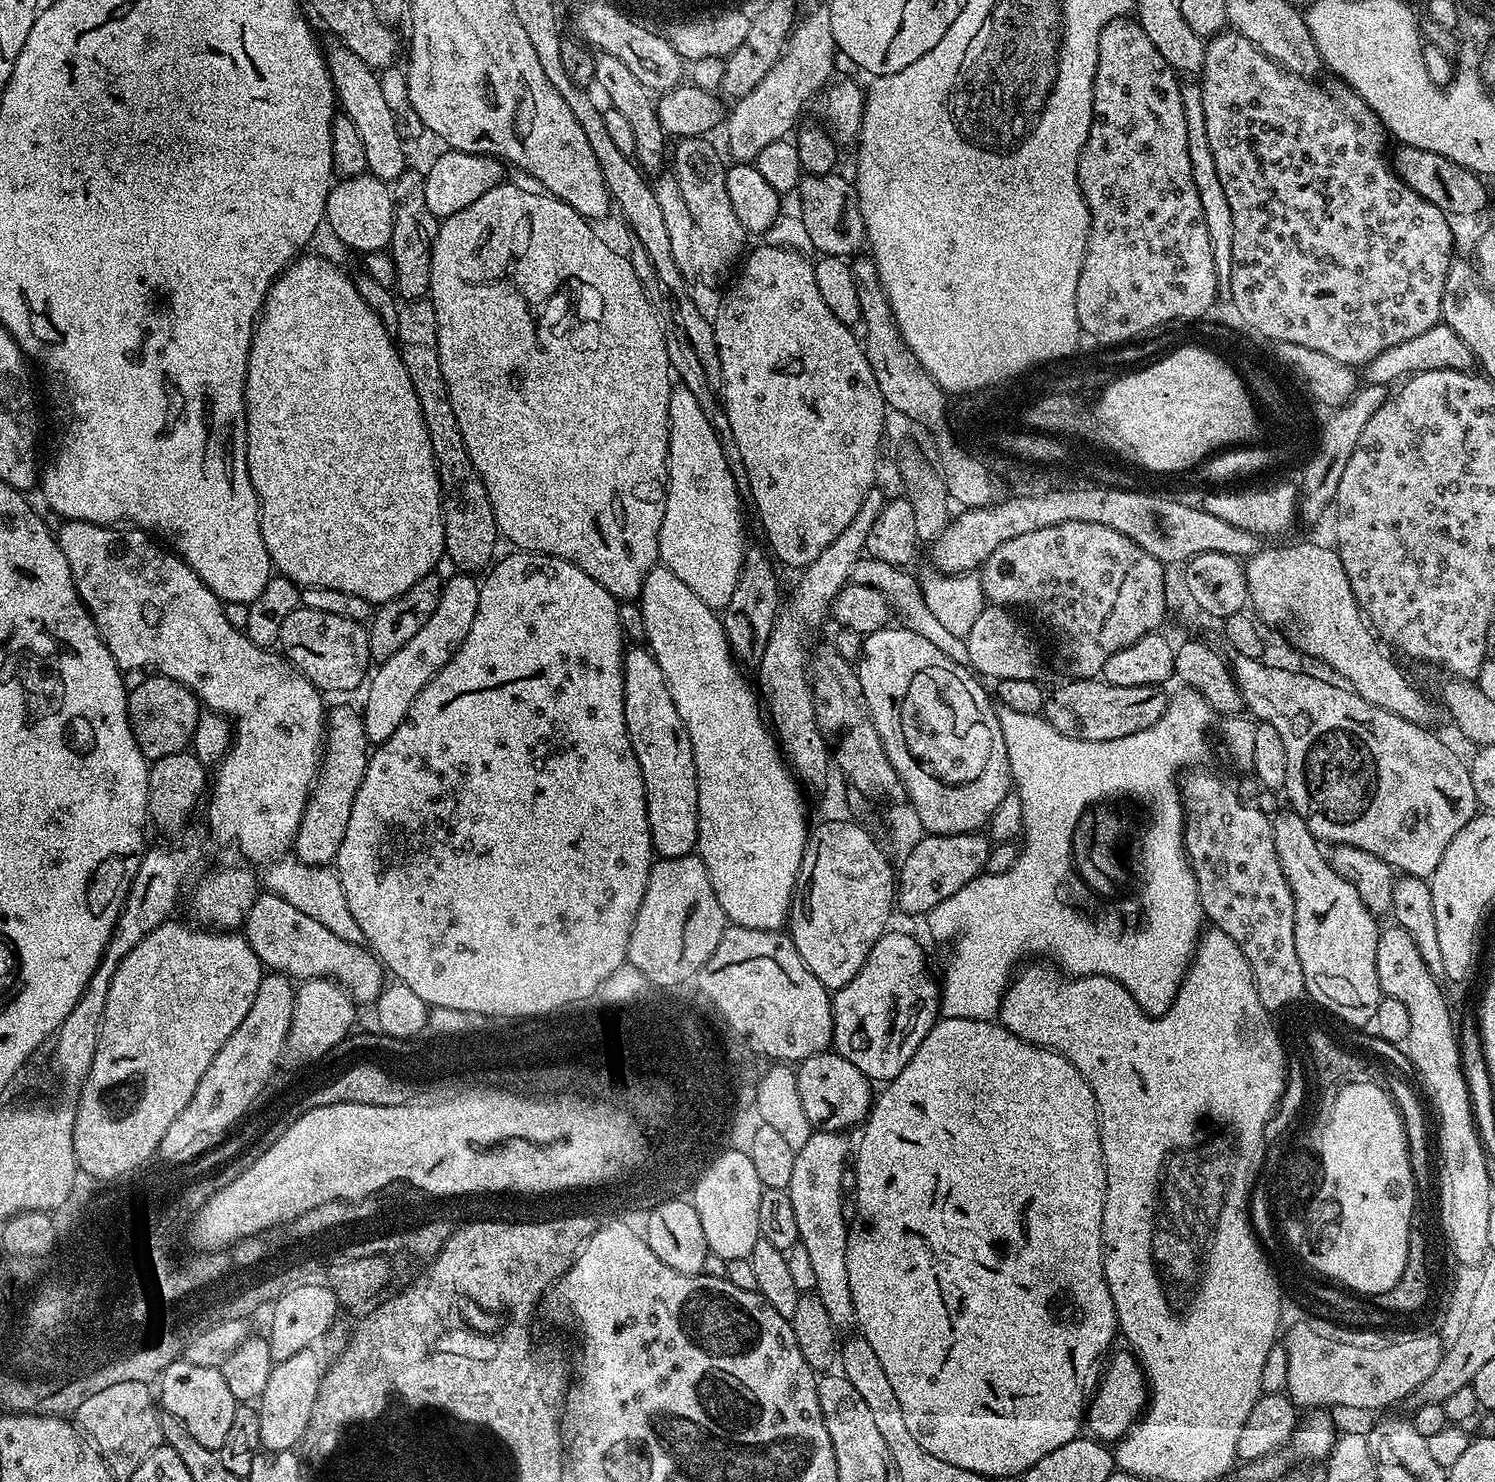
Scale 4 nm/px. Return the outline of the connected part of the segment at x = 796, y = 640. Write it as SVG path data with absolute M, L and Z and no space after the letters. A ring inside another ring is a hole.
M873 486L846 530L842 530L842 534L838 534L838 538L834 538L834 542L830 542L830 546L826 546L826 550L822 550L822 554L818 554L818 558L814 558L814 562L810 562L799 573L800 581L792 597L789 600L787 597L776 613L772 633L758 665L758 692L771 731L789 769L808 784L823 785L830 771L830 745L823 740L823 734L816 724L816 703L813 700L813 681L810 679L810 657L814 652L812 631L823 622L824 616L826 620L833 598L852 580L852 568L865 555L868 535L885 503L886 496L879 492L879 487Z

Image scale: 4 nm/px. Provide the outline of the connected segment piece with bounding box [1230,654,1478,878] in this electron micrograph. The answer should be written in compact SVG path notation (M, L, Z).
M1235 654L1230 667L1245 709L1252 711L1257 721L1274 726L1282 734L1286 746L1286 782L1282 792L1292 803L1291 811L1308 823L1317 841L1330 840L1334 846L1345 844L1366 850L1405 876L1432 877L1454 834L1478 814L1471 767L1465 761L1463 764L1435 736L1435 731L1366 702L1366 698L1343 683L1331 684L1308 672L1264 663L1263 659Z

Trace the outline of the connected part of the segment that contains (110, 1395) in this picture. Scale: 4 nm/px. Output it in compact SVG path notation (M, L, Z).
M117 1382L91 1395L77 1408L74 1420L83 1435L109 1457L133 1456L133 1461L139 1462L149 1456L163 1438L160 1412L153 1389L142 1382Z

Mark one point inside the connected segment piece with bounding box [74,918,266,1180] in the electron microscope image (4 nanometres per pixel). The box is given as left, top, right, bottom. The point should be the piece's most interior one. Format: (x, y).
(177, 997)

